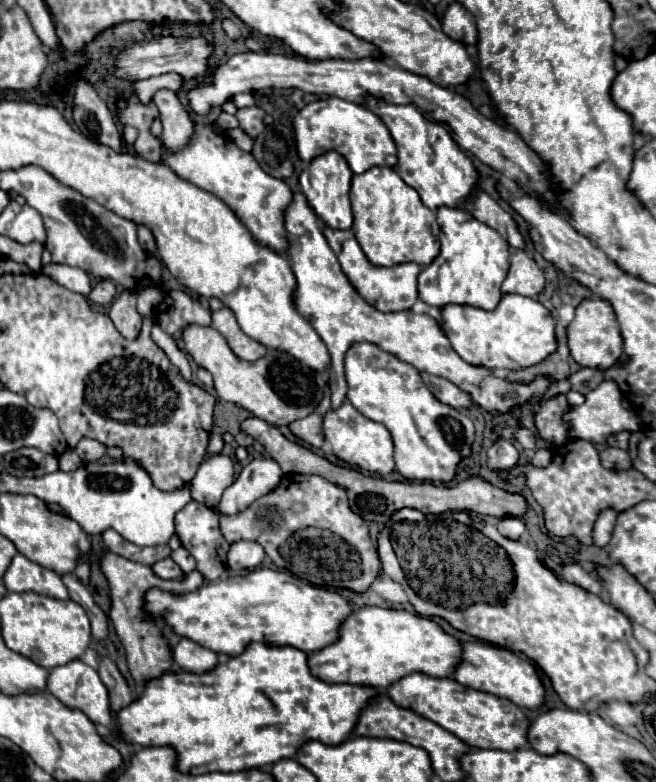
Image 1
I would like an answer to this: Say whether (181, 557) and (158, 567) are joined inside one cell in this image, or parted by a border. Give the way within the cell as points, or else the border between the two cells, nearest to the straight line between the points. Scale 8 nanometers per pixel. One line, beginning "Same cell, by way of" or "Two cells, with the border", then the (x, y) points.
Two cells, with the border (170, 557), (171, 560), (173, 560), (173, 562), (175, 562), (175, 564), (177, 564), (179, 568), (181, 568), (181, 570), (184, 572), (184, 575)

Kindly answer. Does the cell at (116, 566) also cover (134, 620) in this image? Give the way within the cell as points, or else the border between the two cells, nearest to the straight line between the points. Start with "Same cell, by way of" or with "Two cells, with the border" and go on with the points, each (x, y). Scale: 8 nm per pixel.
Same cell, by way of (133, 600)

